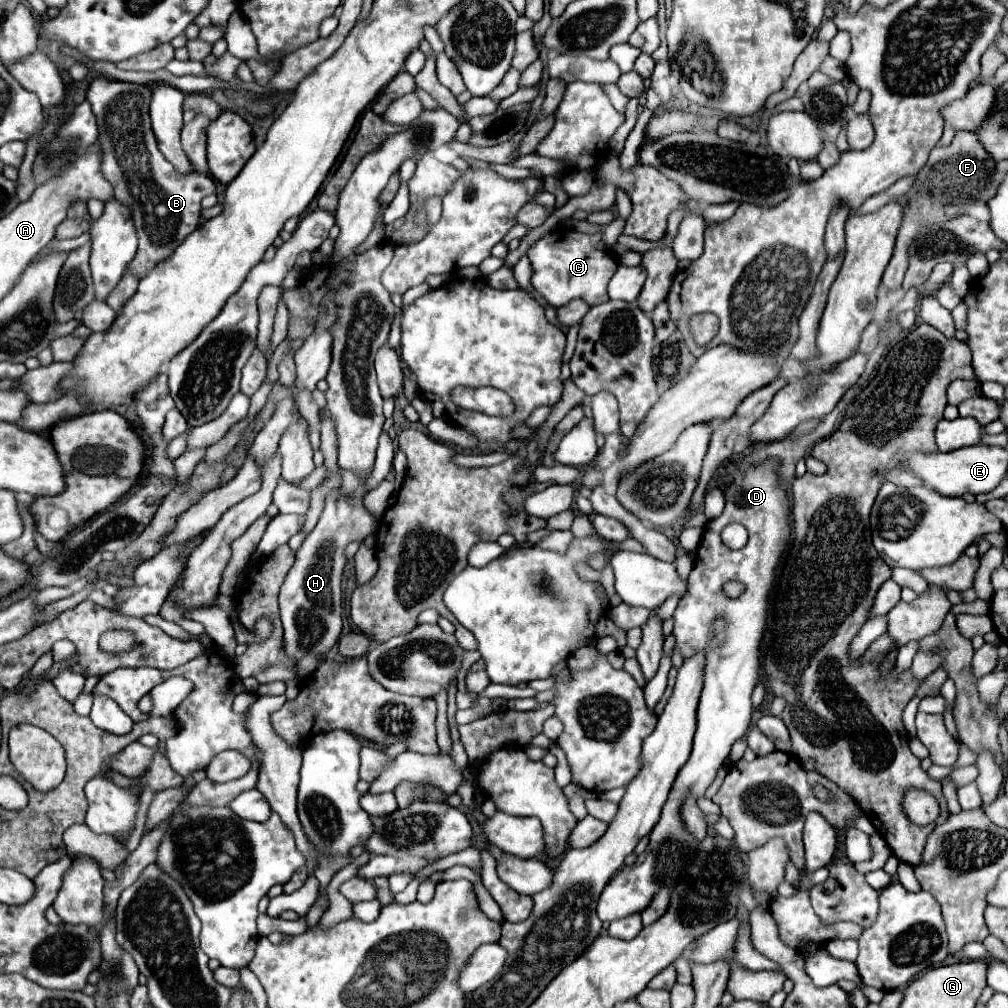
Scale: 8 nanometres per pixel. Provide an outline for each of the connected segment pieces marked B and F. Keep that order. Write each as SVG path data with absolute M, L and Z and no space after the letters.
M95 78L87 90L87 100L97 116L103 176L113 184L115 200L127 206L139 238L139 250L129 264L129 272L143 276L157 262L169 258L181 240L199 226L201 200L207 194L215 194L215 184L205 174L183 176L167 164L151 132L147 112L151 88L145 84Z
M957 132L949 146L937 144L931 150L929 162L915 176L913 194L907 198L907 204L903 206L903 222L899 226L893 258L887 264L883 280L881 280L883 292L901 288L901 282L903 282L903 276L907 270L907 248L911 246L911 240L915 240L915 236L919 236L921 228L951 218L951 214L943 212L945 206L971 202L971 200L987 202L989 196L995 196L999 184L993 182L993 174L995 174L995 160L983 148L983 144L979 142L975 132Z

